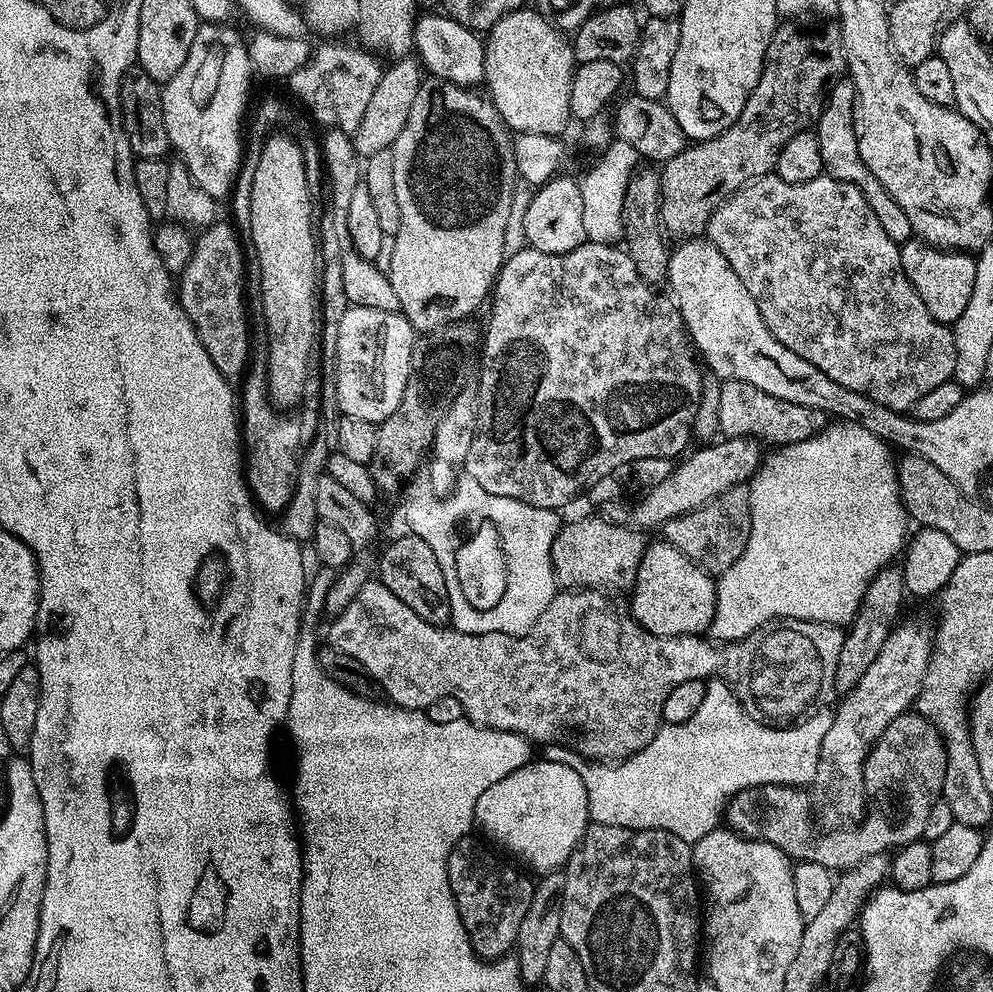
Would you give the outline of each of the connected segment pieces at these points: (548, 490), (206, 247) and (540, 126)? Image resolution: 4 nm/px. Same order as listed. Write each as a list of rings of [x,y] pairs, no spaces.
[[[586,242],[566,254],[546,254],[537,248],[524,246],[505,259],[490,293],[492,313],[488,316],[488,328],[486,324],[482,332],[482,351],[478,356],[480,388],[478,387],[476,433],[462,465],[463,471],[474,478],[482,490],[495,496],[533,504],[535,508],[560,510],[563,509],[563,504],[570,503],[579,492],[580,495],[587,493],[594,482],[598,482],[598,478],[619,473],[623,464],[632,466],[642,458],[659,456],[676,458],[685,451],[683,448],[687,446],[688,440],[693,439],[692,423],[700,405],[702,368],[694,355],[679,308],[667,295],[659,296],[656,292],[659,291],[640,277],[627,251],[612,244]]]
[[[217,222],[203,229],[204,234],[195,241],[192,256],[188,265],[178,276],[178,299],[180,307],[190,318],[206,354],[210,354],[210,362],[218,366],[218,370],[226,378],[233,378],[245,371],[248,360],[248,320],[244,317],[244,288],[246,289],[246,267],[244,256],[240,253],[242,240],[231,223]]]
[[[531,7],[507,12],[495,26],[487,29],[483,83],[488,84],[487,95],[513,133],[561,135],[568,120],[573,119],[570,110],[573,71],[571,43]]]

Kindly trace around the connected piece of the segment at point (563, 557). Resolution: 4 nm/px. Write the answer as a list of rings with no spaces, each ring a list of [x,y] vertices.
[[[584,516],[573,524],[565,523],[552,547],[552,569],[557,585],[564,590],[600,588],[603,584],[631,585],[644,556],[646,539],[643,531],[624,524],[600,516]]]

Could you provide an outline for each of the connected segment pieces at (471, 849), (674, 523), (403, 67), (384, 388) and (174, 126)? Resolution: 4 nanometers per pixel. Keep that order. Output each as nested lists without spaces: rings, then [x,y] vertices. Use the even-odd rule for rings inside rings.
[[[472,839],[460,840],[450,850],[448,881],[472,948],[480,959],[491,962],[507,957],[521,939],[520,927],[531,904],[534,884],[532,880],[523,880],[510,865],[503,864],[494,853],[487,852]]]
[[[735,484],[717,496],[713,503],[666,521],[662,526],[663,539],[674,545],[687,560],[694,561],[698,568],[709,574],[719,574],[734,566],[742,554],[750,538],[751,521],[748,489],[743,484]]]
[[[399,57],[392,64],[389,69],[387,67],[381,73],[378,87],[366,104],[366,111],[362,120],[356,125],[356,129],[351,135],[356,153],[362,158],[373,156],[379,150],[392,147],[394,141],[401,134],[406,119],[410,116],[415,95],[418,94],[424,81],[422,66],[415,57]]]
[[[359,306],[345,307],[340,316],[340,325],[334,328],[336,334],[336,404],[346,416],[362,418],[366,422],[379,426],[402,402],[402,394],[408,385],[408,376],[412,373],[414,357],[414,329],[412,323],[400,312],[387,312]]]
[[[207,22],[201,23],[196,29],[196,37],[190,46],[190,54],[186,58],[186,62],[182,62],[182,70],[178,70],[178,74],[174,74],[174,78],[167,81],[163,85],[164,97],[162,98],[162,110],[166,118],[166,130],[168,131],[169,145],[177,152],[179,159],[182,161],[188,173],[192,176],[192,181],[195,182],[198,188],[201,188],[207,196],[213,198],[227,197],[233,190],[233,181],[236,179],[237,172],[240,169],[242,157],[242,142],[240,146],[240,119],[244,116],[244,107],[248,104],[248,91],[252,88],[252,80],[254,81],[254,73],[252,63],[248,57],[248,46],[245,37],[240,37],[232,28],[224,28],[228,26],[217,26]]]

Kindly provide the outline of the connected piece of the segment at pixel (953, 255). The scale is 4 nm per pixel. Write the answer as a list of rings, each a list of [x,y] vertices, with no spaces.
[[[919,238],[901,244],[900,257],[902,270],[910,286],[914,286],[918,298],[922,298],[922,306],[926,306],[938,322],[955,325],[956,320],[962,318],[962,310],[966,310],[966,305],[970,303],[970,294],[974,294],[977,257],[967,252],[933,248]]]

